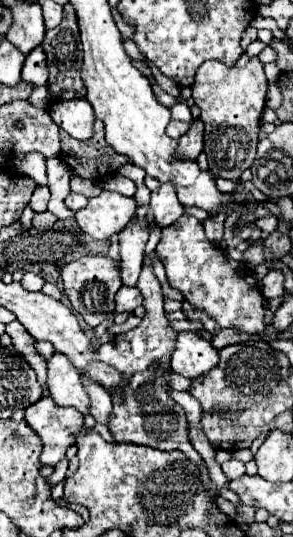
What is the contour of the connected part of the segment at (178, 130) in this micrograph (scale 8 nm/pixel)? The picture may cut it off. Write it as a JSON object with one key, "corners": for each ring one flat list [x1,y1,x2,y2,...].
{"corners":[[171,120,169,122,169,126,167,126,167,134,171,136,171,138,181,138,185,132,189,130,189,124,187,122,177,122,177,120]]}

